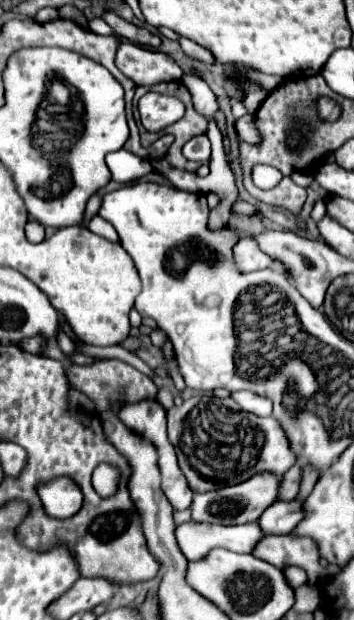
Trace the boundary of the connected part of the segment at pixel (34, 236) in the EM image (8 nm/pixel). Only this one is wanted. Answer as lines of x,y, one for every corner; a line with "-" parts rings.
36,221
26,223
26,239
30,243
42,243
44,241
44,227
38,225

